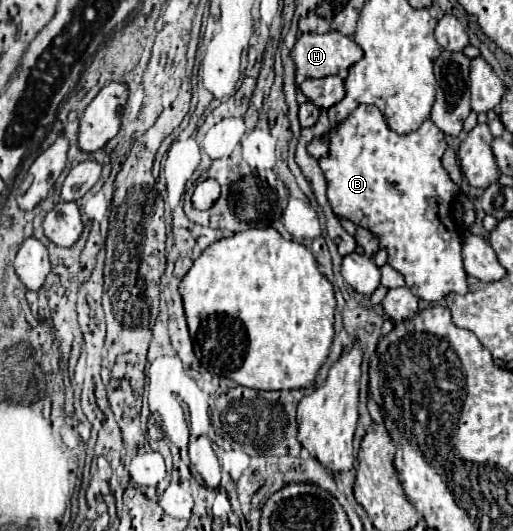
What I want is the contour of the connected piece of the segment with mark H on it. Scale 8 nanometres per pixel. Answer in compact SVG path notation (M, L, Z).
M328 31L324 35L304 33L294 49L292 59L296 63L296 81L320 79L328 75L346 73L356 61L362 59L362 49L352 37L338 31Z

